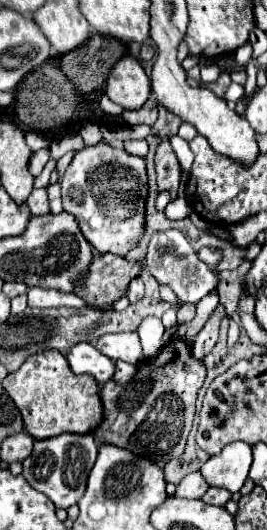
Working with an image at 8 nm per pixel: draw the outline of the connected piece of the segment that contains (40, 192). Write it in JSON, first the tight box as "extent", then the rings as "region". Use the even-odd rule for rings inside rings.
{"extent":[27,189,49,215],"region":[[[33,189],[29,199],[27,199],[27,207],[33,215],[45,215],[49,213],[49,201],[47,201],[47,189]]]}

